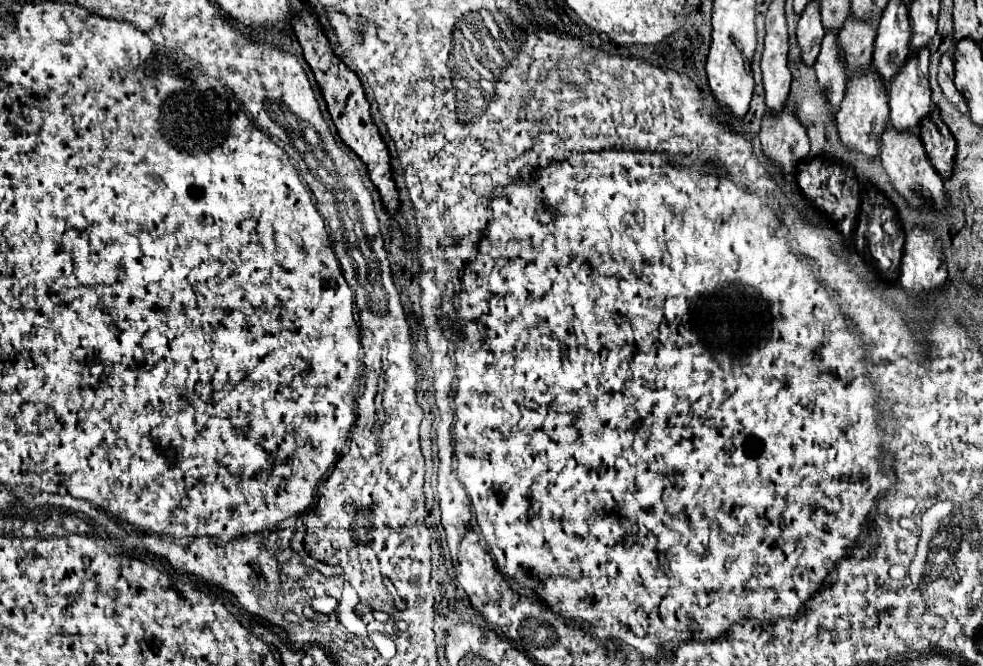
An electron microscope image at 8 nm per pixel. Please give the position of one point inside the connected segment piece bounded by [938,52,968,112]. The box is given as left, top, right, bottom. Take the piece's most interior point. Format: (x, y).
(946, 69)

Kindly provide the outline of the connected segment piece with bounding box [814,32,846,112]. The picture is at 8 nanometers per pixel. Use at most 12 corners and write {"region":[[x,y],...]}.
{"region":[[826,32],[814,62],[834,112],[846,88],[836,32]]}

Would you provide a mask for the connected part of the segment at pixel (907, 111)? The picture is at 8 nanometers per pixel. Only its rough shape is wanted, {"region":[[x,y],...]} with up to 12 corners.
{"region":[[928,48],[888,84],[890,124],[918,134],[932,110]]}

